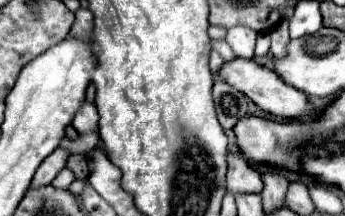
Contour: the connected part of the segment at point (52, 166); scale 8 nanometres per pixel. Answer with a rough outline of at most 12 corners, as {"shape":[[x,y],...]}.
{"shape":[[56,148],[34,174],[32,186],[50,184],[70,152]]}

